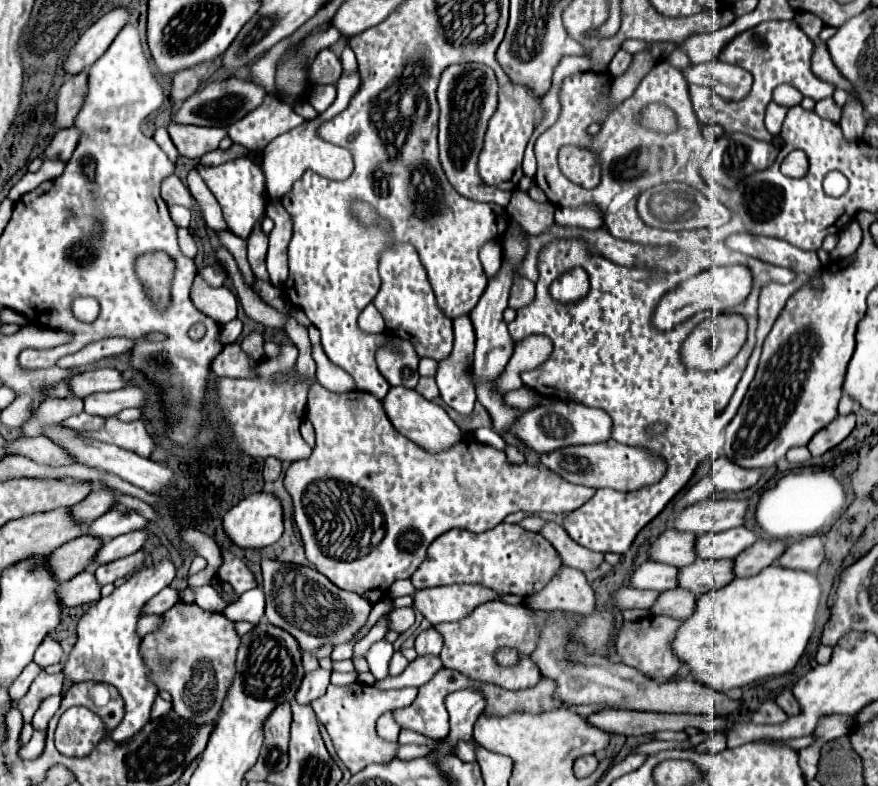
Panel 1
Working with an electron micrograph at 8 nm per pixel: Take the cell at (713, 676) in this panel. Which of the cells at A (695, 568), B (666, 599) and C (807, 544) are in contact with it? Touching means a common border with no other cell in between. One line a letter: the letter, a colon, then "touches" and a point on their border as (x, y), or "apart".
A: touches (716, 588)
B: touches (693, 612)
C: touches (794, 569)

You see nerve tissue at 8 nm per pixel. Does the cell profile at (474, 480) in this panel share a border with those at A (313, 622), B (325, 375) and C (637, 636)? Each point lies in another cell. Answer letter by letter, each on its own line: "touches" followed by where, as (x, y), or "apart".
A: touches (339, 587)
B: touches (333, 391)
C: apart

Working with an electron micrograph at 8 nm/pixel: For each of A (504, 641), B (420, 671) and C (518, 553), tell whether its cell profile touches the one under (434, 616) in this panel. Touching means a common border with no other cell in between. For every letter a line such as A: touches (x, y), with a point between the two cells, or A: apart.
A: touches (469, 612)
B: apart
C: touches (460, 583)

